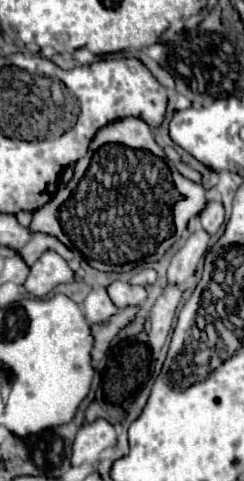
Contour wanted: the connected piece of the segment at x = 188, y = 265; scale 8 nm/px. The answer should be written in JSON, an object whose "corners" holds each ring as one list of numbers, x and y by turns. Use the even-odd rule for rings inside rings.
{"corners":[[203,230,189,236,187,244,171,260,171,266,169,266,169,272,167,272,169,284,179,284,181,278,189,278,189,276,195,274,199,260,209,250,209,240,211,238]]}

